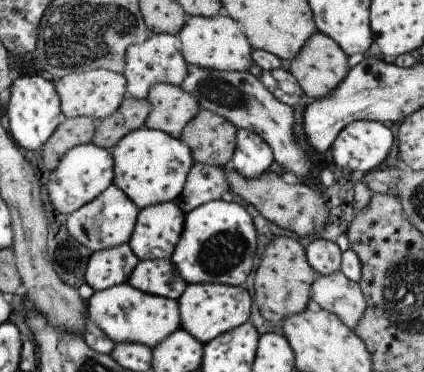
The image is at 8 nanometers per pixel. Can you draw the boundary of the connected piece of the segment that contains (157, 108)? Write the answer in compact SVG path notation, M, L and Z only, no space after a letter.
M154 83L145 98L151 105L143 124L148 129L157 129L171 138L179 139L182 128L195 116L199 106L195 99L181 90L179 85Z

